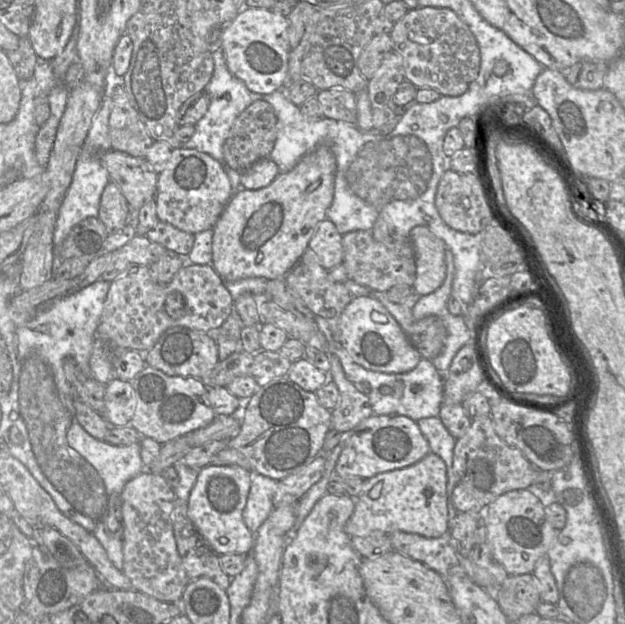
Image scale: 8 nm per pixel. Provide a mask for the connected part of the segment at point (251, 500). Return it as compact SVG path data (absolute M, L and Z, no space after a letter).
M252 473L248 498L242 512L243 521L252 534L257 533L259 527L274 509L273 496L277 486L277 480Z

